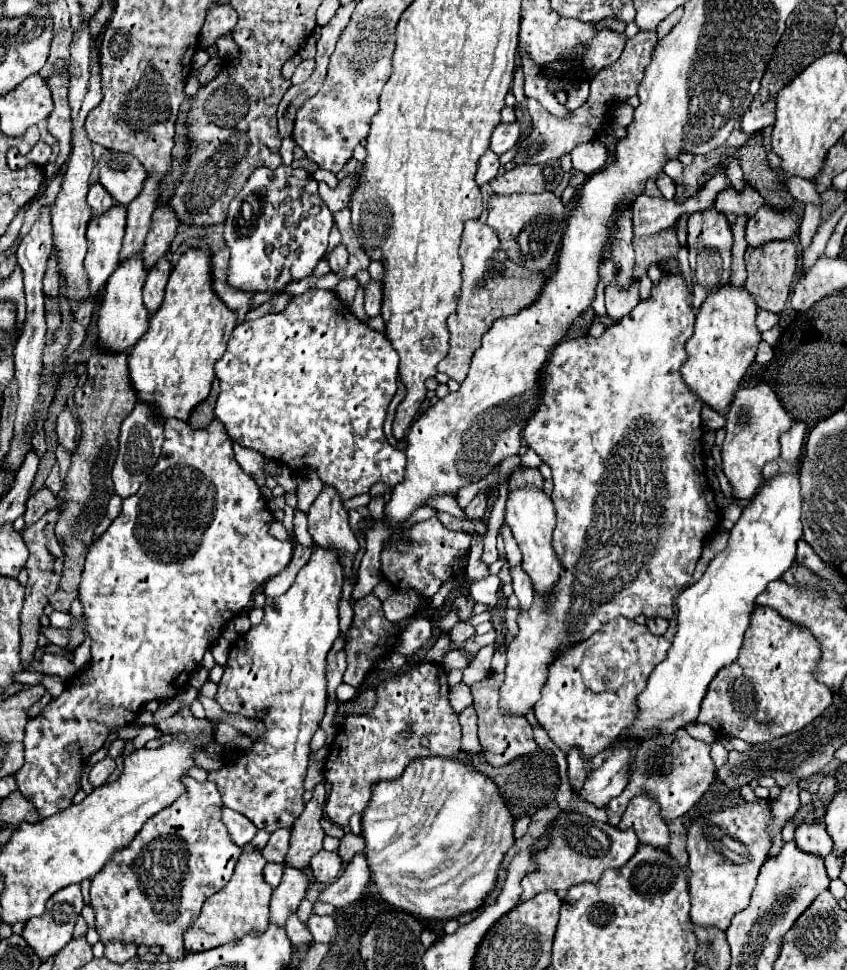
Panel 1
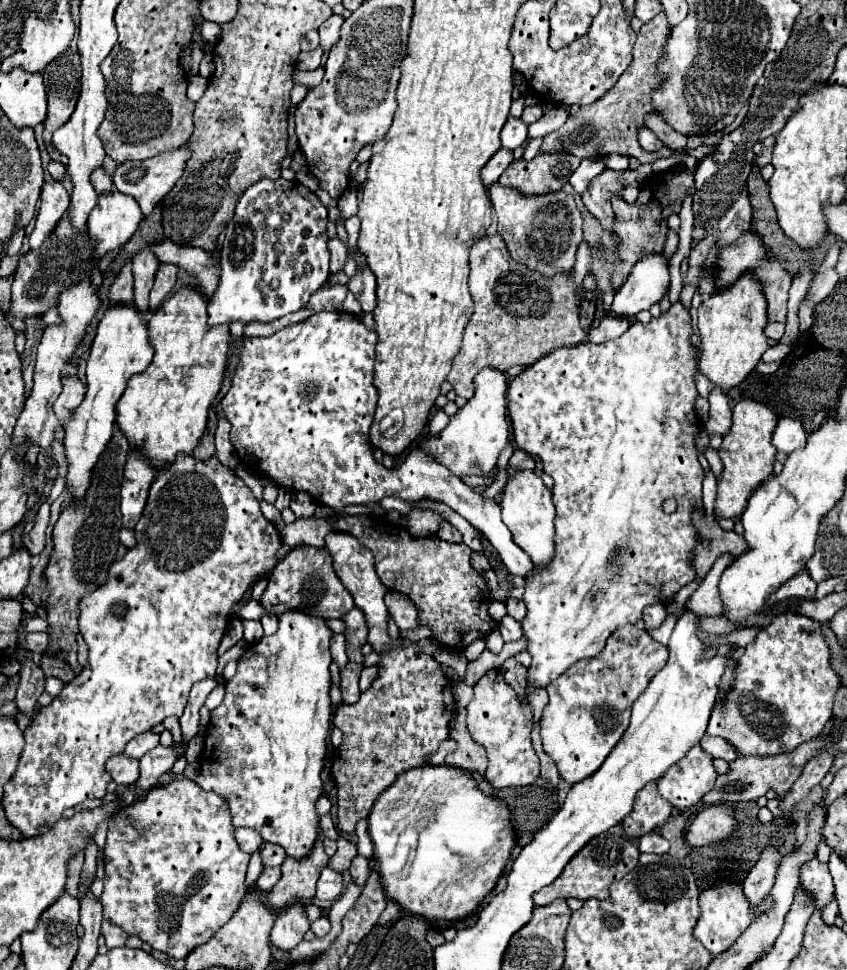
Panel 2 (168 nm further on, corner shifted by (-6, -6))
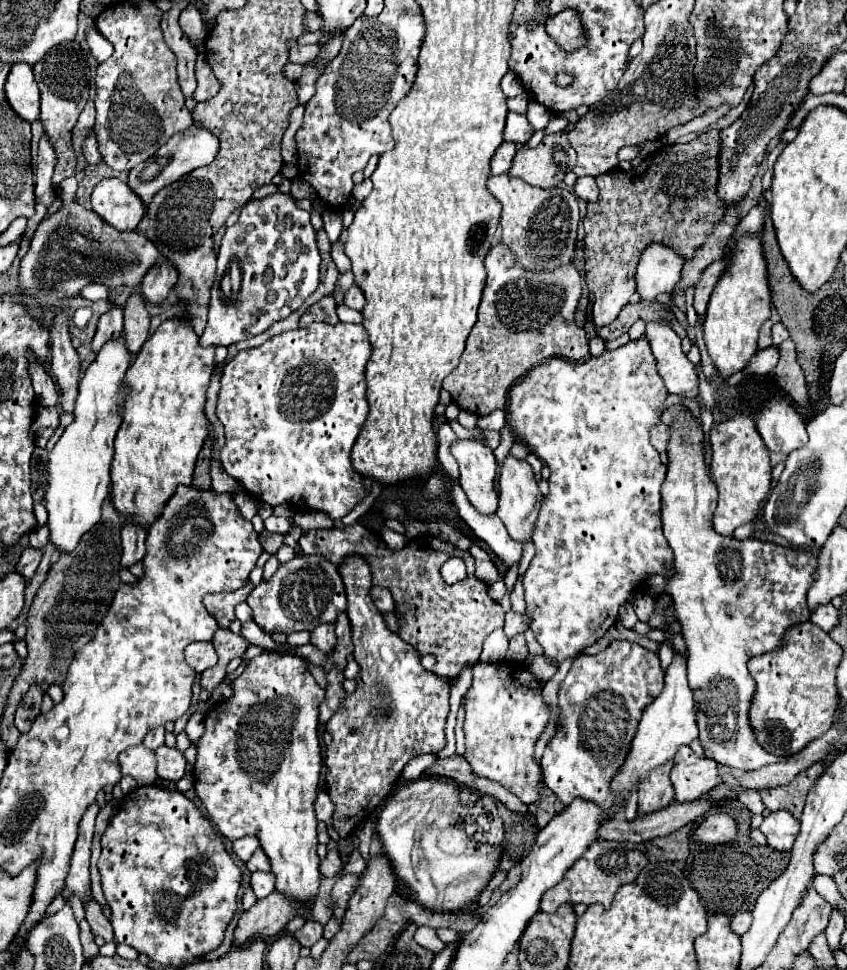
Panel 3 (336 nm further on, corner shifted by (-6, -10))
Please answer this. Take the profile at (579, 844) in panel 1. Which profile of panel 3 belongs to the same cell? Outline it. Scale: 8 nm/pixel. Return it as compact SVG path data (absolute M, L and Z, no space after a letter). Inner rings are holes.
M594 841L594 845L590 845L590 849L586 849L586 853L566 871L566 877L554 889L544 893L540 909L544 913L554 913L564 903L570 905L600 903L608 909L614 901L616 891L622 885L632 883L646 865L648 865L648 857L638 849L632 851L626 849L624 845L614 845L614 841Z

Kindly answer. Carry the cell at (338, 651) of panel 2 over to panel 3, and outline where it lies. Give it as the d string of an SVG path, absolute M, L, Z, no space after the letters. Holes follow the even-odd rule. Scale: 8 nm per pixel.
M322 623L318 625L312 633L310 633L310 643L316 649L322 649L324 653L330 653L330 649L334 649L334 625L332 623Z

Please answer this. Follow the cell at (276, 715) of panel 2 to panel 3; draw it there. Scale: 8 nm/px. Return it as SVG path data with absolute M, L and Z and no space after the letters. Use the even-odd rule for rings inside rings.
M280 653L258 655L248 663L242 675L236 677L234 697L216 703L206 713L204 735L194 743L198 747L194 763L196 795L208 809L208 815L222 837L228 841L236 841L244 835L258 837L270 859L272 873L276 875L276 891L304 905L314 905L320 887L320 859L316 855L318 821L314 813L314 799L322 769L322 749L318 739L318 705L322 703L322 697L324 689L314 681L300 657ZM278 737L292 739L284 751L278 749Z

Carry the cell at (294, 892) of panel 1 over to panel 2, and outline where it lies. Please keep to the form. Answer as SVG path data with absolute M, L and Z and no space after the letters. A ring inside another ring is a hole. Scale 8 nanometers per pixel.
M296 901L278 911L276 923L270 931L270 941L274 947L290 951L304 939L304 933L308 929L310 929L310 921L306 917L306 905Z

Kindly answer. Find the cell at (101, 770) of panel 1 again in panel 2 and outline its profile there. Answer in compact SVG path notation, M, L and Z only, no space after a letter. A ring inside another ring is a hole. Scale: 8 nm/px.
M114 755L106 763L106 773L118 785L132 785L138 779L138 761L130 761L126 755Z

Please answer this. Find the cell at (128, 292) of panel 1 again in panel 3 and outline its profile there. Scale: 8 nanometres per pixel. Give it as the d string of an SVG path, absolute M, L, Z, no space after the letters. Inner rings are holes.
M124 339L110 341L100 349L96 361L86 369L84 379L80 381L74 423L66 427L60 441L48 453L46 481L48 489L44 495L44 507L48 511L48 529L50 543L60 553L70 553L76 549L84 533L88 533L100 519L102 501L110 493L110 463L114 455L114 437L120 427L122 401L126 389L122 377L132 363L132 355L124 345Z

